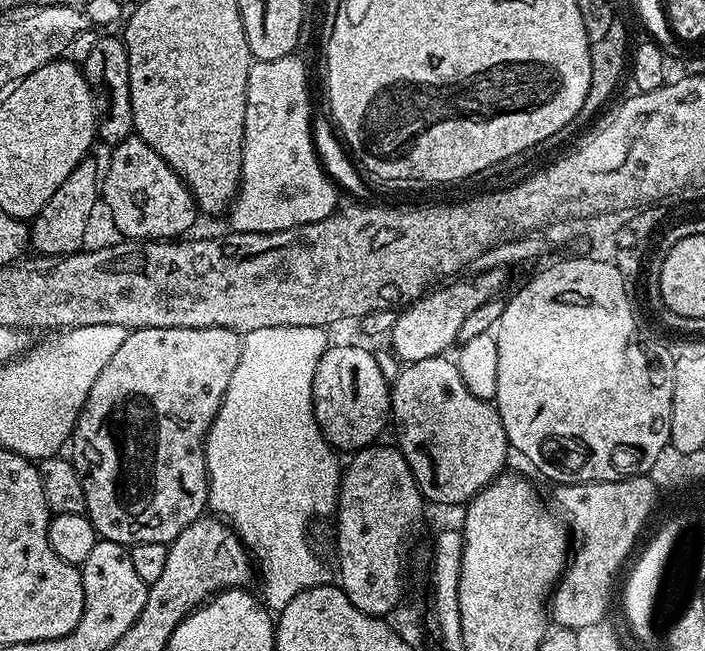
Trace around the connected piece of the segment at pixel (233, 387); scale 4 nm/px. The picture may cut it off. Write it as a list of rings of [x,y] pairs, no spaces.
[[[266,326],[263,330],[250,330],[243,333],[240,346],[238,366],[234,370],[234,378],[230,378],[230,386],[224,395],[222,406],[214,418],[208,431],[208,439],[204,441],[204,457],[208,467],[208,508],[211,515],[223,518],[230,525],[233,532],[240,537],[244,547],[254,557],[258,565],[258,576],[264,579],[264,592],[262,600],[273,613],[278,614],[296,596],[301,596],[311,588],[319,588],[322,584],[329,583],[328,568],[320,561],[318,553],[312,549],[308,541],[308,523],[316,515],[331,517],[336,511],[336,500],[340,496],[340,478],[342,475],[342,460],[338,457],[337,449],[328,443],[316,421],[314,402],[312,401],[312,379],[316,373],[318,362],[322,354],[330,346],[327,331],[318,326]]]

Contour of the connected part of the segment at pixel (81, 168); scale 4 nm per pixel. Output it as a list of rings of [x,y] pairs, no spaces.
[[[85,158],[82,162],[78,162],[78,166],[74,166],[74,170],[70,170],[70,175],[67,176],[66,182],[62,182],[62,186],[58,186],[58,190],[54,190],[54,194],[50,194],[50,202],[46,202],[46,206],[42,206],[42,210],[33,217],[33,220],[30,224],[30,231],[29,231],[29,241],[31,247],[41,255],[45,256],[64,256],[64,255],[72,255],[73,253],[79,251],[83,247],[83,240],[84,236],[88,230],[88,226],[90,224],[90,218],[96,212],[96,204],[98,208],[98,201],[101,199],[102,196],[102,168],[101,165],[96,165],[92,158]]]

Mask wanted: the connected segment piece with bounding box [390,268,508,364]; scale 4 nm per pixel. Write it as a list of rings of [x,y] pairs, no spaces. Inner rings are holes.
[[[486,268],[477,271],[477,276],[465,275],[463,278],[453,279],[445,283],[448,284],[445,288],[433,287],[425,291],[419,300],[407,305],[397,315],[396,324],[390,333],[392,348],[400,362],[413,364],[422,362],[422,358],[445,355],[449,351],[447,348],[457,343],[458,330],[462,330],[462,322],[466,322],[469,314],[478,310],[478,306],[501,295],[500,291],[508,280],[506,273],[504,268]]]

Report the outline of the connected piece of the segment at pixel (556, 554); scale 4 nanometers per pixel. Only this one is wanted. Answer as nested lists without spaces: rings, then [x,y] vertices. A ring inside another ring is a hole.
[[[501,474],[487,484],[477,496],[473,496],[466,505],[464,519],[464,545],[462,546],[462,574],[458,578],[458,610],[462,614],[462,632],[480,632],[480,628],[492,628],[492,632],[504,632],[504,624],[540,624],[540,596],[550,596],[570,559],[570,532],[563,519],[555,511],[547,512],[536,488],[524,476],[508,476]]]

